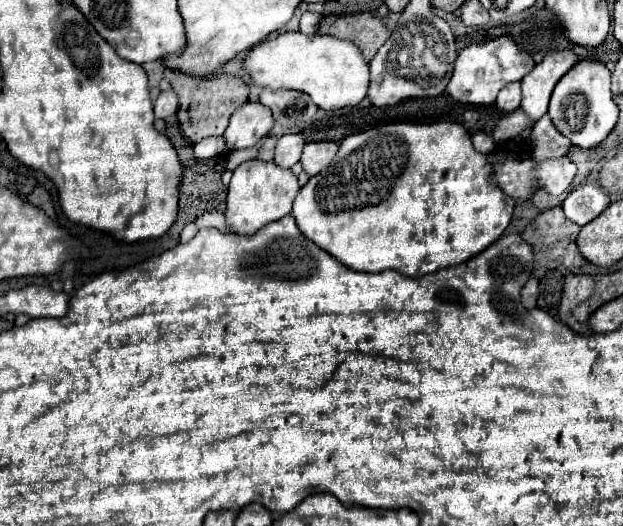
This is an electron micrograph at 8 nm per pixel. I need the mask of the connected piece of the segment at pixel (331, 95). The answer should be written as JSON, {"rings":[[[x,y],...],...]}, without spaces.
{"rings":[[[279,32],[275,38],[269,38],[247,52],[243,70],[255,86],[301,90],[323,110],[359,104],[367,96],[369,84],[369,64],[363,60],[357,46],[329,34],[307,36],[301,32]]]}

